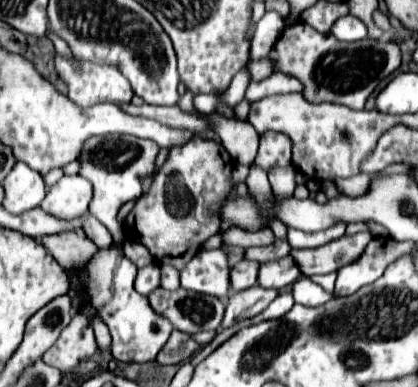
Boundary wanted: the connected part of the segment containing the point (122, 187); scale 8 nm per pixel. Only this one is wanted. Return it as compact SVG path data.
M125 134L91 138L83 146L81 176L91 180L93 184L93 200L89 204L89 212L109 228L117 244L125 240L123 228L117 221L119 208L143 194L143 180L153 176L153 172L157 170L155 166L157 154L159 154L159 146L153 144L153 140L143 140L137 136L125 136Z

